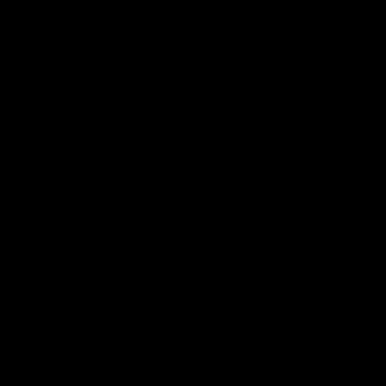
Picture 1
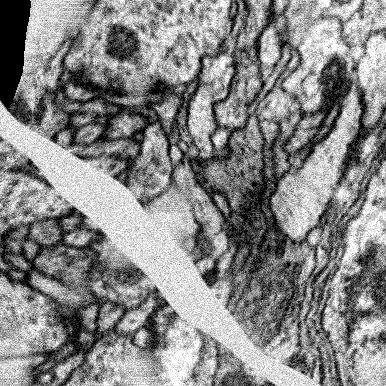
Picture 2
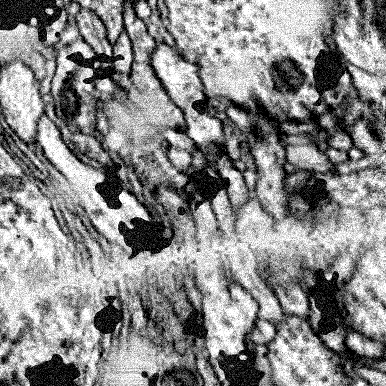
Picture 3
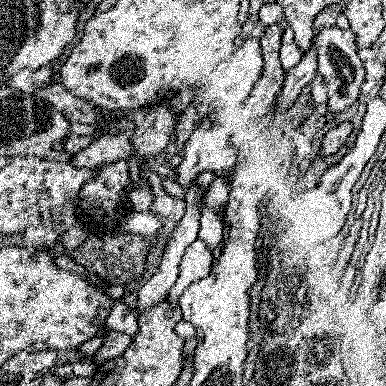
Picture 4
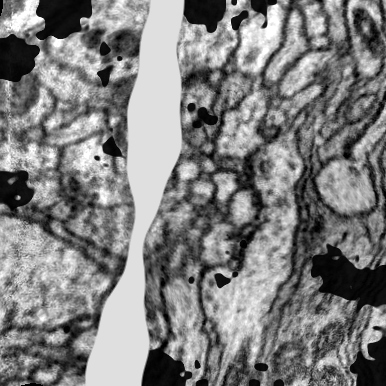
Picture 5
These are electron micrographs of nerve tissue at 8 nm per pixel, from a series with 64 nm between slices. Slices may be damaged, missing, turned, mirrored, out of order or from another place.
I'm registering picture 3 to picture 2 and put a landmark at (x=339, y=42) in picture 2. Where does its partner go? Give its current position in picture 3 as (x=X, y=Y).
(x=60, y=77)

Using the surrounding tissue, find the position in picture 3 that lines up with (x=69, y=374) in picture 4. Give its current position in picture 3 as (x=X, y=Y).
(x=379, y=367)

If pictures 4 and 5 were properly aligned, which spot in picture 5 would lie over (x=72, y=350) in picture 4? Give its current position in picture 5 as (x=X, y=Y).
(x=48, y=329)

